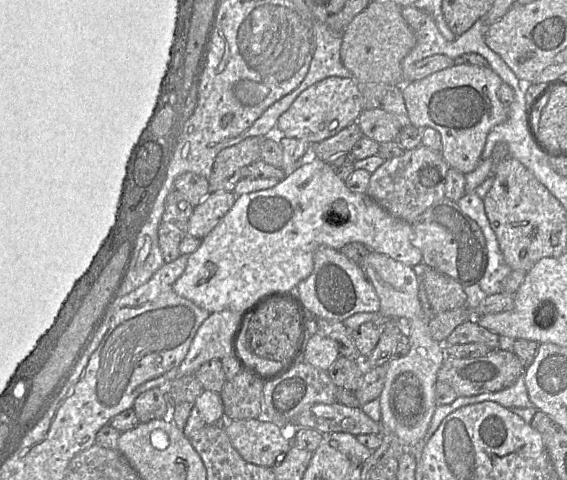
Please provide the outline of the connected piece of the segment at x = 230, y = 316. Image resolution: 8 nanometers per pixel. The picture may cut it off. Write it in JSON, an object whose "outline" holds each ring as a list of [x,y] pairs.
{"outline":[[[248,307],[240,312],[225,310],[210,314],[199,327],[186,357],[178,367],[177,377],[194,374],[202,364],[212,359],[221,360],[224,357],[229,357],[231,355],[231,342],[233,335],[243,320],[247,308]]]}

